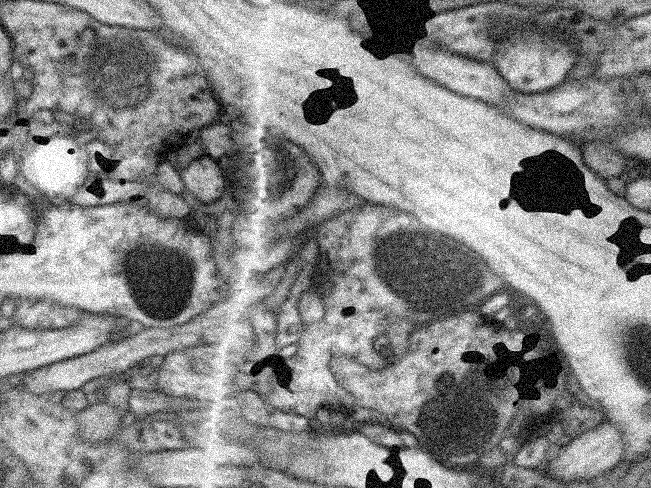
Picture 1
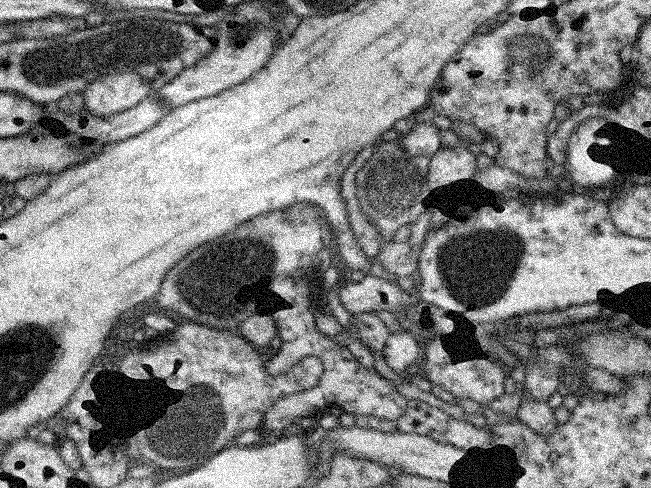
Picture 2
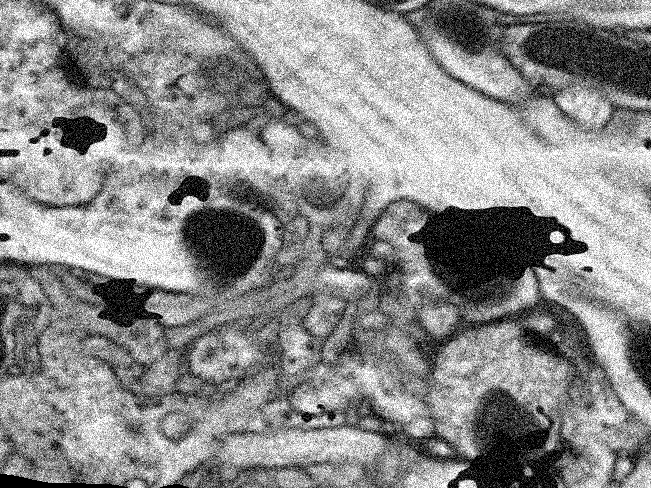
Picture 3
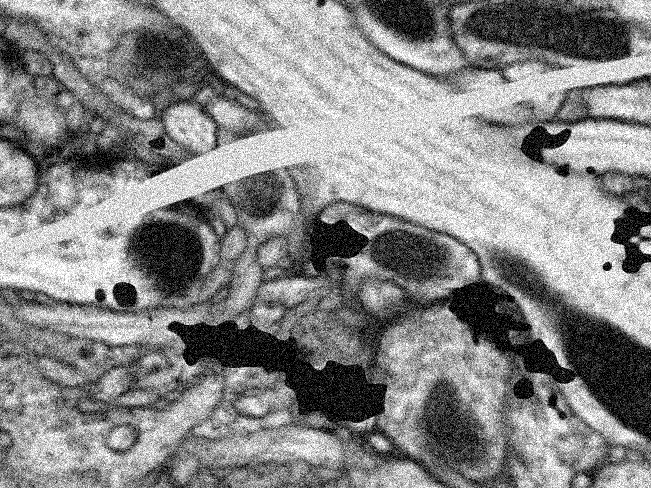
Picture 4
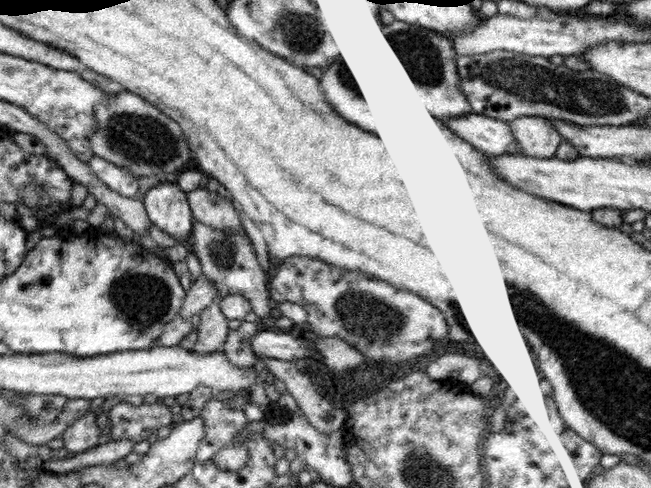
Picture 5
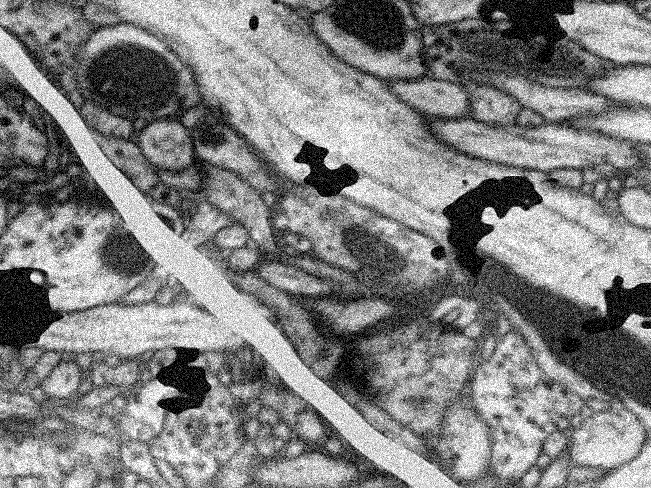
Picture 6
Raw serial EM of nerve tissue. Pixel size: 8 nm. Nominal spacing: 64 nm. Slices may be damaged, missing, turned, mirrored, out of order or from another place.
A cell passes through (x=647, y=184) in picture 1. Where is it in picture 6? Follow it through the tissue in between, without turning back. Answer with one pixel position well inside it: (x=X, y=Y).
(x=640, y=208)

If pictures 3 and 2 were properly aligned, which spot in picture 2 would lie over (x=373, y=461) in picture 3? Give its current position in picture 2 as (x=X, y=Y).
(x=322, y=456)

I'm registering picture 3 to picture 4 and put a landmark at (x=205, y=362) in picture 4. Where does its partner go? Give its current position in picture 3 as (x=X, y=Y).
(x=263, y=347)

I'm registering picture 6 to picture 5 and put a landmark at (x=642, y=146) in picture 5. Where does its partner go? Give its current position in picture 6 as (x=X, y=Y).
(x=609, y=108)

